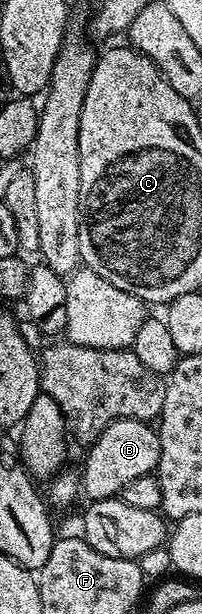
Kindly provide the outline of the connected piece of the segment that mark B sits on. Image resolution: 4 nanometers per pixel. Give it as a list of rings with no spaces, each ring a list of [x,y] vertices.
[[[120,418],[112,422],[88,447],[85,471],[80,471],[79,486],[86,499],[115,498],[131,480],[153,474],[159,464],[159,436],[148,422]]]

